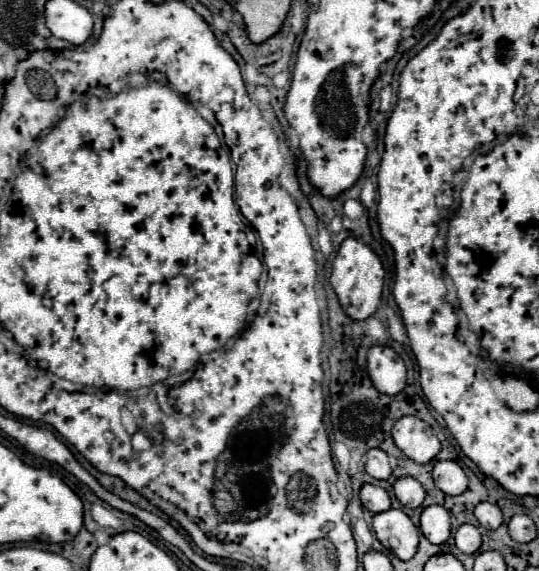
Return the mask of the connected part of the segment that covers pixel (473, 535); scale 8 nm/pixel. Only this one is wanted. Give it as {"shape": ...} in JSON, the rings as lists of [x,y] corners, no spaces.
{"shape":[[[461,525],[455,533],[455,545],[461,553],[477,553],[481,547],[481,531],[475,525]]]}

